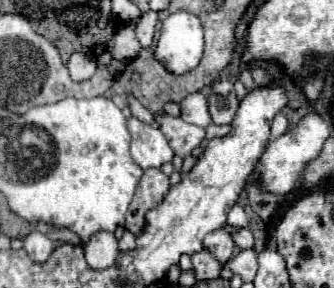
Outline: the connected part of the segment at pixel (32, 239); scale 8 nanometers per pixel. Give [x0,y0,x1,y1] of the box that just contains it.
[22,230,56,262]

